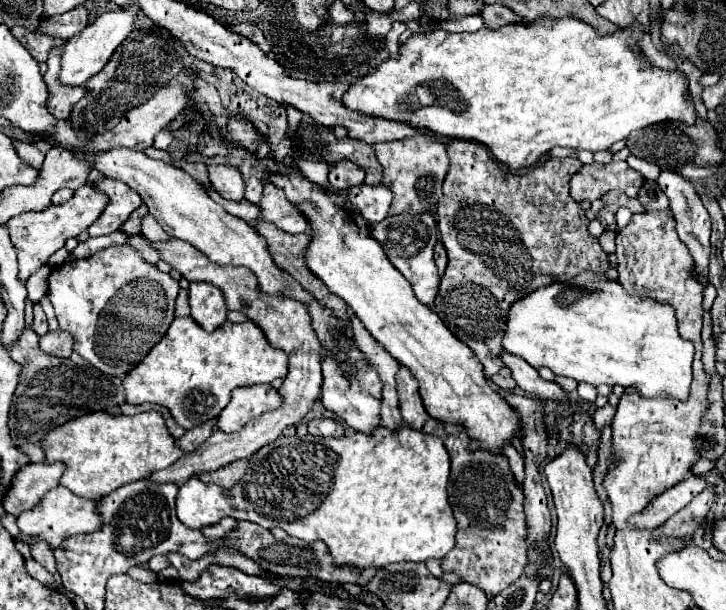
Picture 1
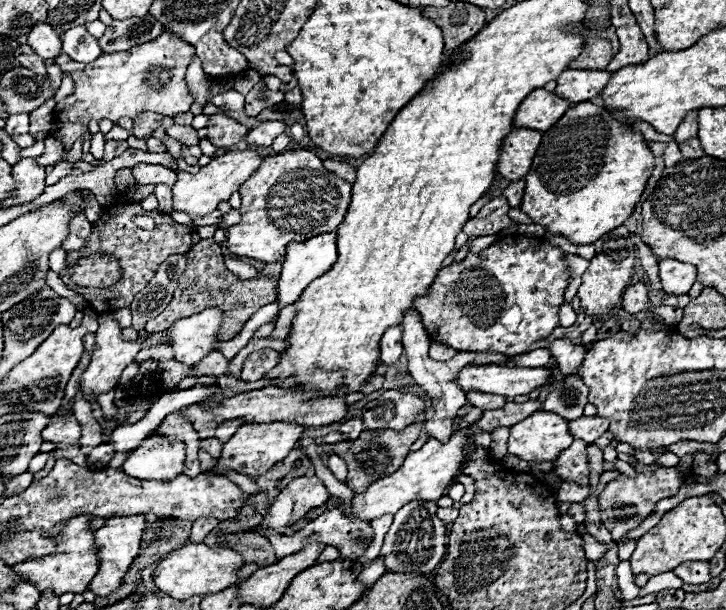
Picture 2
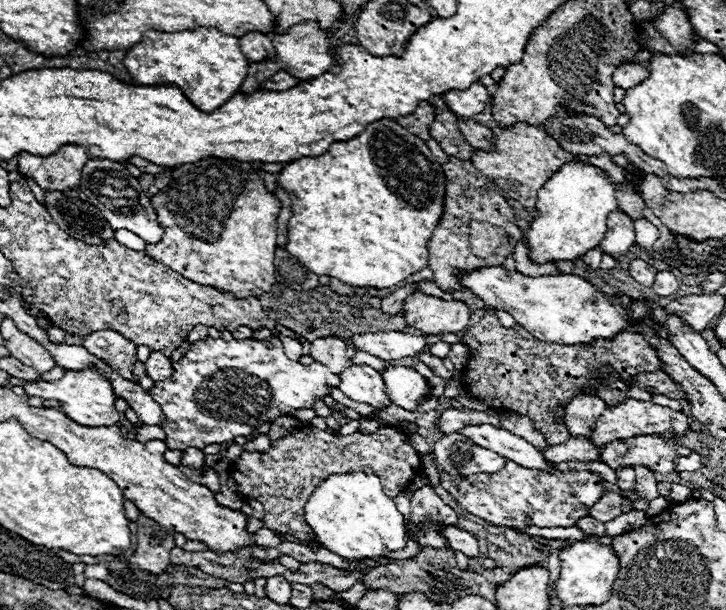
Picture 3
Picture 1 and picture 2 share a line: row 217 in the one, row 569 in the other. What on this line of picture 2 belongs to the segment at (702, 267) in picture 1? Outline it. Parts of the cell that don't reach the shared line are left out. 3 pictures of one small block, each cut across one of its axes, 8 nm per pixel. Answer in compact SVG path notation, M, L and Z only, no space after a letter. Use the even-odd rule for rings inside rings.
M686 560L674 570L674 574L686 584L704 584L710 580L710 568L706 560Z

